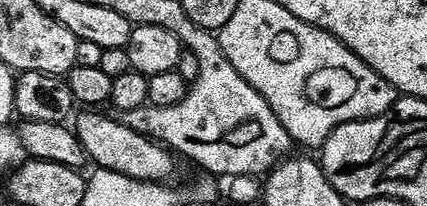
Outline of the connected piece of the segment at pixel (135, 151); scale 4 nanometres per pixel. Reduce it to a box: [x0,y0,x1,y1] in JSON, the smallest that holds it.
[75,113,173,184]

